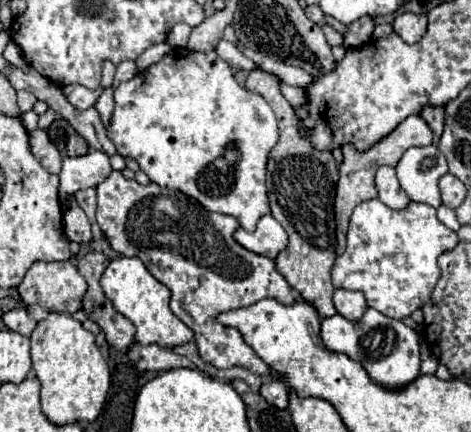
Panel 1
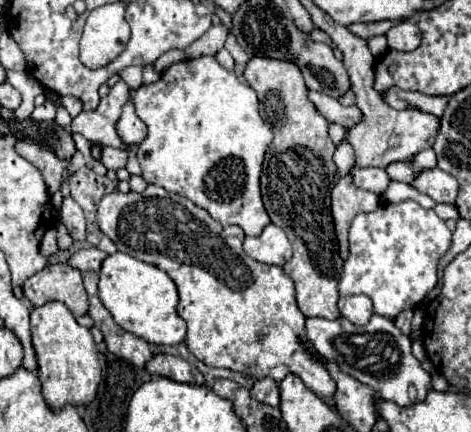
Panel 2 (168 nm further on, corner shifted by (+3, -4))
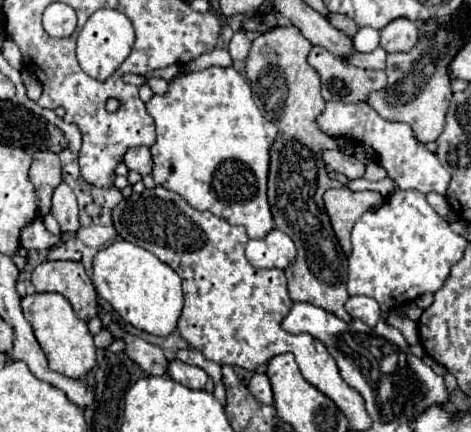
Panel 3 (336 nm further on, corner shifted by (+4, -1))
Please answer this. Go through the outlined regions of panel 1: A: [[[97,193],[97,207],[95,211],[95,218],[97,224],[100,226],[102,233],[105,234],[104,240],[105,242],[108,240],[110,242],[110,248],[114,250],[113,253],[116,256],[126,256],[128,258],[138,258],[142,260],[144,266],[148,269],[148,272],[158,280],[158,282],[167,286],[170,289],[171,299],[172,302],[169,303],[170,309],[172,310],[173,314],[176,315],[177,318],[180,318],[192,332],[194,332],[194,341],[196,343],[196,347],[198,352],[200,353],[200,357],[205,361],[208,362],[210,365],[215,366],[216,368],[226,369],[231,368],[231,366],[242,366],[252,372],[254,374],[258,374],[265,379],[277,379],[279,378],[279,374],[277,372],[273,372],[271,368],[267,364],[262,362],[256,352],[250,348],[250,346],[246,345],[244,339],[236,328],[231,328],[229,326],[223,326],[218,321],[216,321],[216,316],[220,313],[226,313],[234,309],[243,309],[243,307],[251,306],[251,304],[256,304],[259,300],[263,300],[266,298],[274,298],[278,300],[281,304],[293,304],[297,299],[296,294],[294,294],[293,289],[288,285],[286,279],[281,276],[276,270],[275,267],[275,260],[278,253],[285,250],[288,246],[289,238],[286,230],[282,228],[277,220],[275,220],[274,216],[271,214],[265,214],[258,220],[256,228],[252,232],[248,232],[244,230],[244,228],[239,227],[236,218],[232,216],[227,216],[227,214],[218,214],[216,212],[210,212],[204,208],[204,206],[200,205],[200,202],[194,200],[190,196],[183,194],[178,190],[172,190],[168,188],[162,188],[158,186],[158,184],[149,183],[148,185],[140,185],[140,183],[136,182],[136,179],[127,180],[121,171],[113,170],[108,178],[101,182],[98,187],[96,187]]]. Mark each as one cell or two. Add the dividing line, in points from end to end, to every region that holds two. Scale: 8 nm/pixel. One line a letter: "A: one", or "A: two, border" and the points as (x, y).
A: two, border (238, 226), (232, 234), (233, 237), (247, 249), (259, 255), (265, 255), (272, 260)

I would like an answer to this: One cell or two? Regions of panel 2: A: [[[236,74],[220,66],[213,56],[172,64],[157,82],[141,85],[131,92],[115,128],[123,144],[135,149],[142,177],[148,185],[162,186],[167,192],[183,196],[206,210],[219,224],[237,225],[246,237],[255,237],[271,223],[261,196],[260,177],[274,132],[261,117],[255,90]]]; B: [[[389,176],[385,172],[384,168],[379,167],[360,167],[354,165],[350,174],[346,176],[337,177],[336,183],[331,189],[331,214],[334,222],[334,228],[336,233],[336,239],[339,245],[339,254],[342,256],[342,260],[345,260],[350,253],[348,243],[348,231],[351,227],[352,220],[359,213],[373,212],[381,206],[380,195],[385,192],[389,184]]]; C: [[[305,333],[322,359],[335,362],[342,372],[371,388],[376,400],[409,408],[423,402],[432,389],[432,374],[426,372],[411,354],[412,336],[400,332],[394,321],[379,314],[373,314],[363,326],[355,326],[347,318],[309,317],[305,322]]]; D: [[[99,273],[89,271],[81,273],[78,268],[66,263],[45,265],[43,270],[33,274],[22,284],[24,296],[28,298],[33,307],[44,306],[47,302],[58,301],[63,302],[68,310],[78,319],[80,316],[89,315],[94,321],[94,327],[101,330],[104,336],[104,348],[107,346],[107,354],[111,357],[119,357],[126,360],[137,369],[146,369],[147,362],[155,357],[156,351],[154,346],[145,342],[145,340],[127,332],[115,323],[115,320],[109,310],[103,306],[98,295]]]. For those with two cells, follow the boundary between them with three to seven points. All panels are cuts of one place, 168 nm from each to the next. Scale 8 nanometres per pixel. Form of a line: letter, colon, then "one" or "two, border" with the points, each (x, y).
A: two, border (131, 98), (136, 115), (147, 128), (146, 136), (138, 146), (133, 148)
B: two, border (350, 174), (352, 183), (356, 187), (367, 189), (379, 195)
C: one
D: two, border (82, 273), (82, 283), (87, 295), (88, 314)

